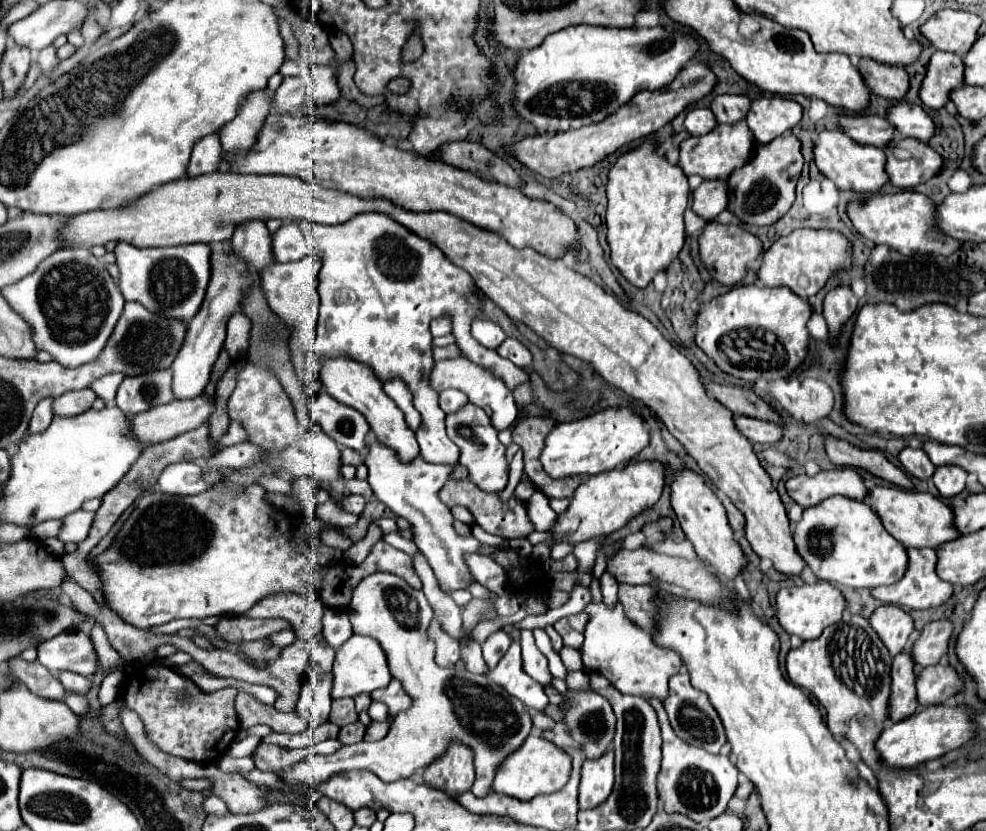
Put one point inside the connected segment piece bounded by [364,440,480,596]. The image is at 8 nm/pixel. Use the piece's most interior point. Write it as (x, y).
(410, 489)

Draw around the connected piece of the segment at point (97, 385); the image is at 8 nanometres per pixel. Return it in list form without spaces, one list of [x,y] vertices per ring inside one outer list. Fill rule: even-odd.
[[[110,374],[110,376],[94,382],[90,388],[94,390],[94,394],[96,394],[98,398],[102,398],[102,400],[106,402],[106,406],[114,406],[114,404],[116,404],[116,402],[114,402],[116,390],[118,390],[118,386],[120,386],[122,380],[124,380],[122,374]]]

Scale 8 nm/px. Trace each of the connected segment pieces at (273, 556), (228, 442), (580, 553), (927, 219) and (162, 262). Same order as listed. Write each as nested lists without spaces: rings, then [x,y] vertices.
[[[228,482],[208,488],[196,496],[170,496],[162,492],[144,494],[136,508],[130,512],[120,532],[116,534],[112,546],[92,558],[88,566],[100,578],[100,590],[110,610],[116,612],[124,622],[136,628],[154,628],[176,618],[206,618],[224,614],[244,614],[250,610],[264,594],[272,592],[296,592],[310,594],[310,586],[324,600],[326,606],[346,608],[350,604],[350,588],[358,584],[366,574],[390,572],[404,578],[410,586],[422,588],[420,578],[410,566],[410,556],[388,546],[386,542],[376,542],[370,556],[360,566],[340,568],[340,580],[334,578],[332,586],[324,582],[328,568],[310,568],[308,558],[294,550],[292,518],[282,510],[273,510],[264,500],[264,488],[258,484],[240,490],[230,490]]]
[[[230,422],[230,430],[226,432],[226,436],[222,436],[220,446],[226,448],[226,446],[234,446],[234,444],[240,444],[246,440],[248,440],[246,430],[242,430],[242,426],[238,426],[238,422]]]
[[[596,538],[596,540],[590,540],[590,542],[580,542],[574,546],[574,556],[578,560],[578,572],[590,572],[594,568],[594,562],[596,562],[596,554],[600,550],[600,540],[602,538]]]
[[[904,190],[898,194],[870,194],[866,198],[852,200],[846,206],[846,214],[852,226],[856,228],[856,232],[872,240],[874,244],[890,246],[892,250],[904,256],[914,256],[914,254],[950,256],[962,246],[962,242],[954,242],[952,238],[938,234],[934,210],[936,210],[936,204],[928,196],[912,190]]]
[[[118,242],[114,248],[116,264],[120,268],[118,286],[126,300],[140,302],[150,312],[166,314],[170,318],[192,320],[198,312],[210,280],[210,246],[184,244],[172,248],[136,248]]]

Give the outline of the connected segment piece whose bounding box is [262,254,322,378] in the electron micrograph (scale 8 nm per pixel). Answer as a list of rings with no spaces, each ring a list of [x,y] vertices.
[[[310,254],[298,262],[288,262],[288,264],[276,262],[262,272],[262,290],[266,294],[268,306],[290,328],[290,354],[298,378],[304,374],[304,356],[306,350],[310,348],[308,344],[314,344],[316,340],[318,308],[320,308],[320,296],[318,296],[320,268],[322,268],[322,260],[316,254]]]

